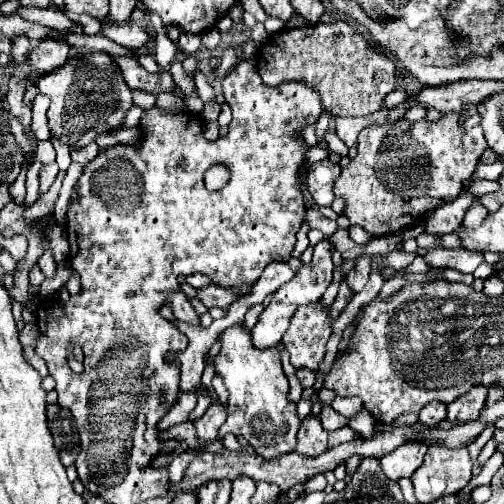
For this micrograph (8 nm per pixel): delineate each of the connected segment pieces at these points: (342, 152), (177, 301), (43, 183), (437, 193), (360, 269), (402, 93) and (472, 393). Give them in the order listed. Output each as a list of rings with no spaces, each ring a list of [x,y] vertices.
[[[327,130],[325,134],[325,140],[328,144],[328,149],[334,151],[341,157],[348,155],[348,147],[338,138],[334,131]]]
[[[182,292],[170,294],[170,296],[168,296],[168,302],[170,302],[172,310],[174,310],[174,316],[176,316],[180,322],[186,322],[186,324],[190,324],[190,326],[200,326],[200,316],[198,316],[198,312],[194,310],[194,306],[190,304],[190,300],[188,300]]]
[[[46,166],[44,172],[40,172],[40,192],[46,192],[50,188],[50,184],[56,178],[56,174],[58,174],[58,166]]]
[[[446,112],[444,118],[436,122],[420,120],[420,122],[394,122],[368,126],[358,134],[358,154],[350,160],[348,166],[342,168],[340,178],[334,182],[334,196],[346,202],[344,216],[362,228],[368,230],[370,236],[378,238],[384,234],[396,234],[406,226],[414,226],[424,220],[424,214],[438,206],[438,200],[450,202],[454,200],[466,182],[474,174],[474,166],[482,152],[486,150],[486,140],[482,134],[482,126],[474,126],[468,132],[460,132],[460,122],[456,112]]]
[[[360,258],[360,262],[352,268],[352,272],[348,272],[346,274],[346,284],[348,284],[348,288],[352,290],[352,292],[360,292],[364,286],[366,286],[366,282],[368,282],[368,276],[370,276],[370,260],[368,258]]]
[[[402,88],[390,92],[383,101],[383,108],[391,108],[407,99],[406,91]]]
[[[484,384],[472,386],[464,396],[460,396],[448,404],[448,420],[460,420],[460,422],[476,420],[482,404],[486,400],[486,394],[488,394],[488,388]]]

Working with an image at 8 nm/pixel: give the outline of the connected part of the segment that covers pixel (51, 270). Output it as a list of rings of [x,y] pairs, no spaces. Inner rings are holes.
[[[46,250],[46,252],[40,256],[38,266],[40,266],[40,270],[46,274],[46,278],[54,278],[54,276],[56,276],[56,262],[54,262],[50,250]]]

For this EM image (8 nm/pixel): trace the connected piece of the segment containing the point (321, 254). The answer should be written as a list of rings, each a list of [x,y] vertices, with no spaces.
[[[320,240],[316,246],[314,246],[314,256],[312,256],[312,262],[308,266],[302,266],[296,276],[286,282],[284,286],[280,286],[274,294],[272,294],[272,300],[270,304],[262,310],[260,318],[258,318],[258,324],[254,324],[254,328],[250,330],[252,334],[252,344],[258,348],[258,350],[268,350],[272,346],[276,346],[284,332],[288,330],[288,322],[292,318],[292,314],[296,312],[298,306],[302,304],[310,304],[312,300],[318,300],[322,298],[324,290],[328,288],[330,280],[332,280],[332,270],[334,270],[334,262],[332,262],[332,254],[330,254],[330,244],[328,240]]]

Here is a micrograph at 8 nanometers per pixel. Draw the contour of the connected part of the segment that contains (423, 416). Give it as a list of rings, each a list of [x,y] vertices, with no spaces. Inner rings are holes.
[[[432,402],[432,404],[426,404],[426,406],[420,410],[418,420],[420,420],[422,424],[434,426],[434,424],[436,424],[436,422],[440,422],[444,416],[446,416],[446,404]]]

